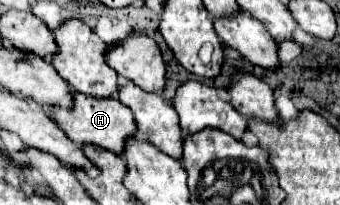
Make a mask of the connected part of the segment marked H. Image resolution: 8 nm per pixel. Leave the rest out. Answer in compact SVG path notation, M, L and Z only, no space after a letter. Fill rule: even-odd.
M76 92L74 96L74 108L72 110L64 110L64 108L52 108L50 110L52 116L56 118L56 122L60 124L60 128L68 134L68 138L76 144L92 144L98 148L104 148L108 152L114 152L118 156L124 154L124 146L126 140L136 136L136 126L134 126L134 116L130 114L130 108L124 106L122 102L114 100L114 98L106 98L106 100L98 100L86 94Z

